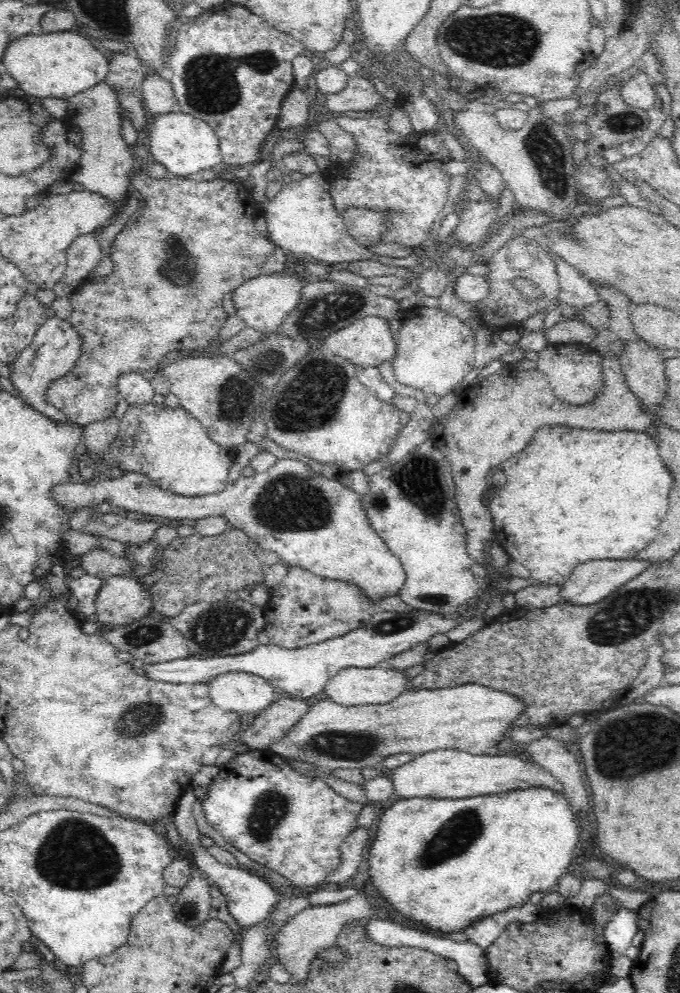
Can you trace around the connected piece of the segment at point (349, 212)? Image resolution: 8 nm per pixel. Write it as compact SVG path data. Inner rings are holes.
M346 208L342 212L347 231L365 247L381 242L381 234L387 229L387 214L368 208Z

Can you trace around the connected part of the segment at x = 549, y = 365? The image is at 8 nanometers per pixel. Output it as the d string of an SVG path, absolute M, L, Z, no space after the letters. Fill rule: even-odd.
M546 346L538 354L540 358L534 363L534 367L544 373L547 383L559 400L574 405L588 404L603 390L602 378L603 358L598 354L590 354L586 350L566 348L566 346Z

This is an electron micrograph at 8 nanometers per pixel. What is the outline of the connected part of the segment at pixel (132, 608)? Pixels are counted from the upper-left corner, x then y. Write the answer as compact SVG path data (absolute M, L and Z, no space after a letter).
M112 575L103 579L95 602L94 619L102 628L132 623L151 615L151 599L133 575Z

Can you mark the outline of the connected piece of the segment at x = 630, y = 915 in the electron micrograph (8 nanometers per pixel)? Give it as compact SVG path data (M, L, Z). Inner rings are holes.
M621 905L604 932L604 944L612 959L620 958L632 946L632 940L638 931L636 909Z

